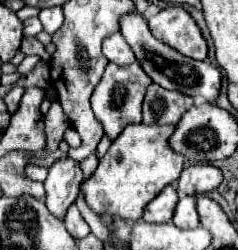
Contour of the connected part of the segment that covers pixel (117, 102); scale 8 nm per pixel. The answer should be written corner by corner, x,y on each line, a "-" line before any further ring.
108,63
100,83
96,85
96,89
92,93
92,109
110,139
116,139
126,125
142,121
142,99
144,99
144,93
150,83
152,83
152,79
148,79
148,75
140,67
140,63
132,63
128,67
118,67
114,63

